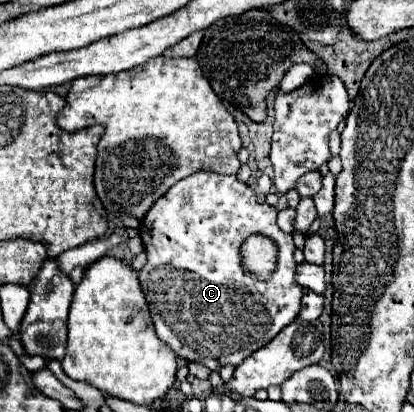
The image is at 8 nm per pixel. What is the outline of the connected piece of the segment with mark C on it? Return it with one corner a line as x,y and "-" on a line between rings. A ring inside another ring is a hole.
203,169
175,183
141,219
139,233
147,263
139,271
139,285
151,311
157,337
167,343
177,357
187,363
201,363
211,371
219,371
223,365
237,367
251,353
267,345
285,325
297,319
303,295
303,287
295,281
297,263
293,253
297,247
293,235
279,231
275,219
277,209
267,203
257,203
257,195
247,183
241,183
235,175
-
251,233
269,235
279,245
279,271
267,281
253,279
241,267
237,247

